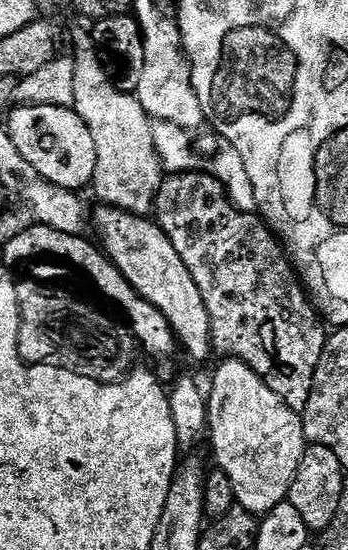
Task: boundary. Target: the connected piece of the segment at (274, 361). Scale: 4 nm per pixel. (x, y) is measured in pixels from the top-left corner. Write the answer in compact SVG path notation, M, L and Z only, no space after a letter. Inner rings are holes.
M183 170L178 174L171 174L175 176L168 175L163 183L159 185L159 195L157 197L159 217L157 217L157 223L169 238L169 242L173 242L177 254L181 254L181 262L185 262L185 266L189 266L189 274L193 274L193 282L197 282L197 290L201 290L201 298L205 298L205 310L209 310L209 318L211 319L214 351L218 355L220 352L220 357L240 360L248 364L263 379L265 386L269 386L269 390L273 390L273 394L277 394L277 398L281 398L281 402L285 402L285 406L289 406L293 411L301 414L309 402L309 394L313 390L317 366L321 362L323 347L327 345L328 333L323 332L323 328L325 329L324 321L313 307L308 293L305 291L282 243L277 239L275 233L255 212L243 212L240 208L235 207L235 203L227 195L227 189L223 187L220 180L215 179L206 171L203 171L204 173L199 171Z

